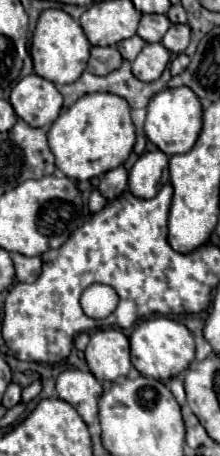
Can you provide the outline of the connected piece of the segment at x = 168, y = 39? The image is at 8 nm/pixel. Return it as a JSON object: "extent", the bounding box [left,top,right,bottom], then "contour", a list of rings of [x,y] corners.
{"extent":[162,25,190,53],"contour":[[[172,25],[162,39],[162,45],[170,53],[182,53],[190,43],[190,27],[188,25]]]}

